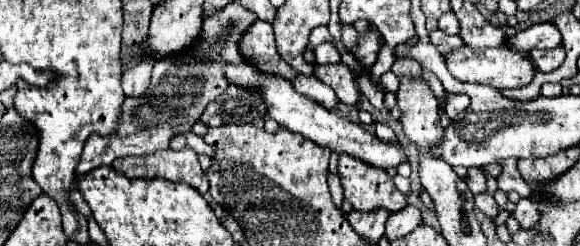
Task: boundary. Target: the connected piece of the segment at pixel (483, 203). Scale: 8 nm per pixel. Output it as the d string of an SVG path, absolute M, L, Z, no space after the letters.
M479 193L479 195L475 195L475 207L481 209L481 211L483 211L485 215L489 215L491 219L495 219L495 215L499 213L495 199L493 199L491 195L487 195L487 193Z

